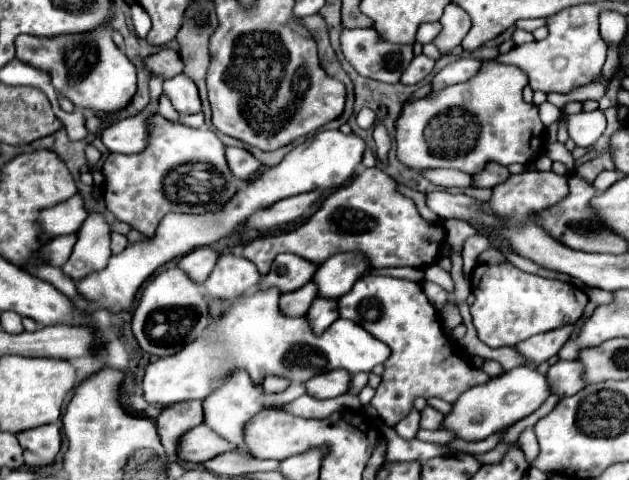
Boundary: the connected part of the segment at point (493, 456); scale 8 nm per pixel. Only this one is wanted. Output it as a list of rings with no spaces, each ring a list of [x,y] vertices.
[[[502,442],[502,444],[498,444],[494,450],[490,450],[486,454],[472,454],[472,456],[476,456],[476,460],[480,460],[480,464],[498,464],[504,458],[504,452],[508,452],[510,446],[512,444]]]

